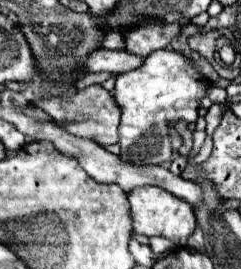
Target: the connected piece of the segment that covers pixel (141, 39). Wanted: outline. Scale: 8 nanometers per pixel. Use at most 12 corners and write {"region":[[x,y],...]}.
{"region":[[143,22],[125,32],[127,50],[147,56],[179,36],[181,26]]}

